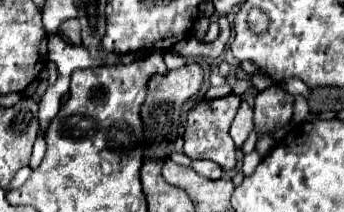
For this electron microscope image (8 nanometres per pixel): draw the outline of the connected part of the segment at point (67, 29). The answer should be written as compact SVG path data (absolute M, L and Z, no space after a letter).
M68 19L60 25L58 29L60 35L68 35L68 39L76 39L76 43L80 43L80 23L78 19Z

